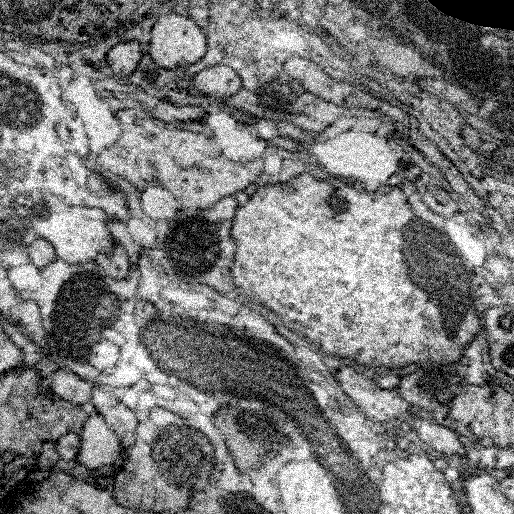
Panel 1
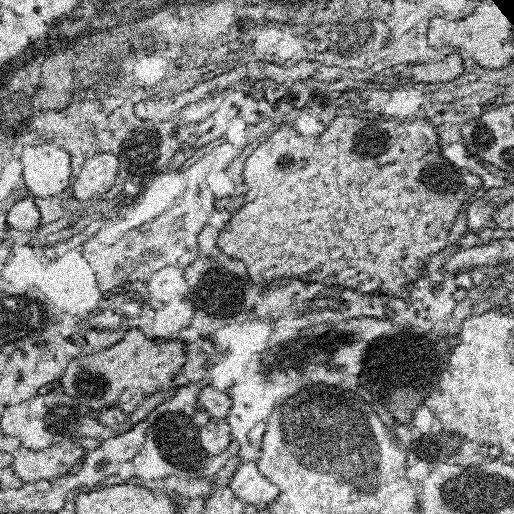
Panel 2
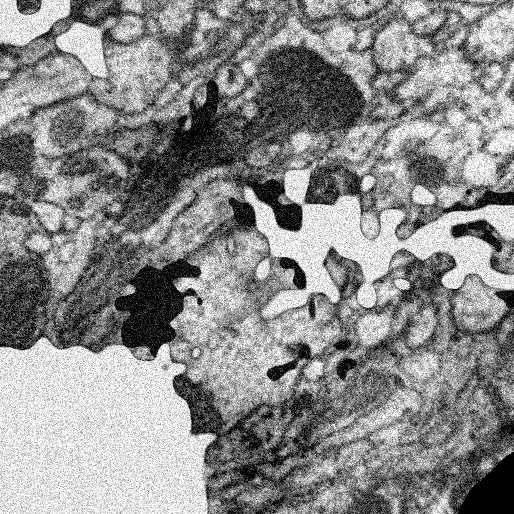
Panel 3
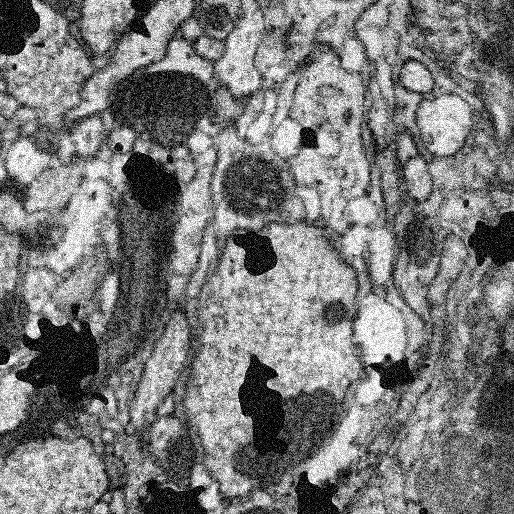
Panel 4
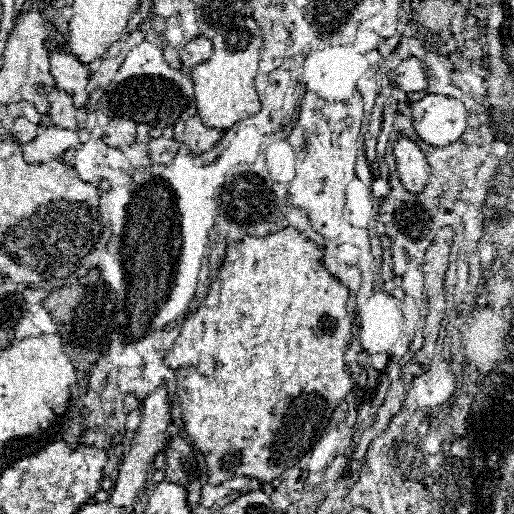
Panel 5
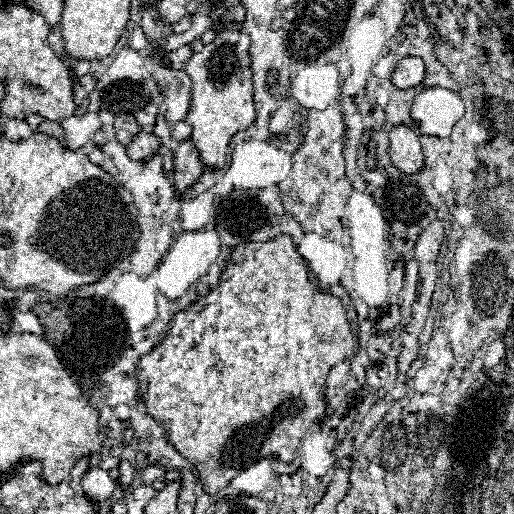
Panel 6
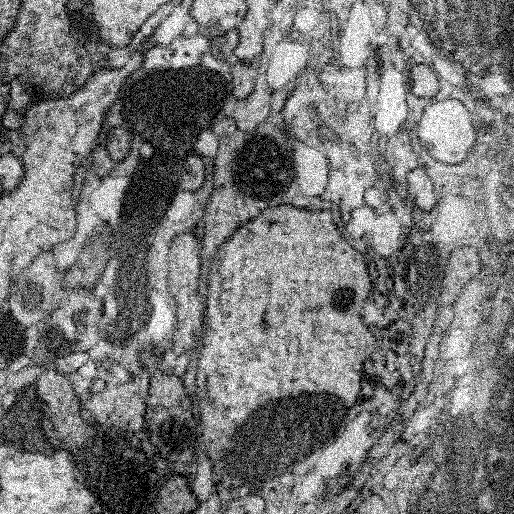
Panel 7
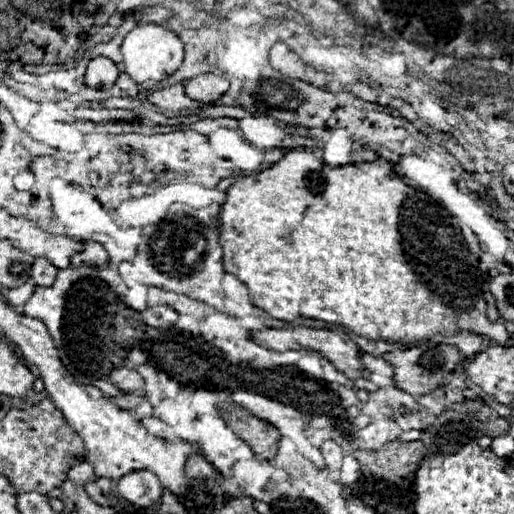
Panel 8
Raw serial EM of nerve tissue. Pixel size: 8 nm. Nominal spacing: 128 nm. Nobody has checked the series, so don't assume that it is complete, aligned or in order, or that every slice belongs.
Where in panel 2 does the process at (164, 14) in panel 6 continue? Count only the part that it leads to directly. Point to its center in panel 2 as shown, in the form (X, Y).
(51, 463)

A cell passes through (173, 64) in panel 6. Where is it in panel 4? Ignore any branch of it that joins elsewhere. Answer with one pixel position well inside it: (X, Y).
(212, 50)

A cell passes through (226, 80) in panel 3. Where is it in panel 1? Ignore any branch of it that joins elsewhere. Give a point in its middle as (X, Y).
(104, 356)

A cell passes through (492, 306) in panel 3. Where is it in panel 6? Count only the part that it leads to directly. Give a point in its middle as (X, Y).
(437, 111)

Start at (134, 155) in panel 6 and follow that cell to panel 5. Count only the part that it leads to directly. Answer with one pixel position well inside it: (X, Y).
(162, 151)

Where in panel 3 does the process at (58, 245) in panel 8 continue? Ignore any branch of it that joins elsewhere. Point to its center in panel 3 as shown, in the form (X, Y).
(452, 67)

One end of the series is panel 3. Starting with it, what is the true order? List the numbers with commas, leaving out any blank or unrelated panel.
3, 7, 8, 4, 1, 5, 2, 6

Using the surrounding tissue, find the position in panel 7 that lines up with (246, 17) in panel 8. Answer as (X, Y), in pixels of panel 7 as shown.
(494, 216)

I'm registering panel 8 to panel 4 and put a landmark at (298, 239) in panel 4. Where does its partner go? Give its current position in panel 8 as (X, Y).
(244, 214)

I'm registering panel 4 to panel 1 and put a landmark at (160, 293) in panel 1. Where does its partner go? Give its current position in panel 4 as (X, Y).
(196, 173)

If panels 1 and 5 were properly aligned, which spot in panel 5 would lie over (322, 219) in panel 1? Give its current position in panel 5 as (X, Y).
(311, 309)

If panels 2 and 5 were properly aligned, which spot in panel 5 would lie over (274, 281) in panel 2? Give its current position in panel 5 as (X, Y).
(228, 260)

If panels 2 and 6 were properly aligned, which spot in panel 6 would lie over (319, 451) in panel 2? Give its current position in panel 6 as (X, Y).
(58, 215)

